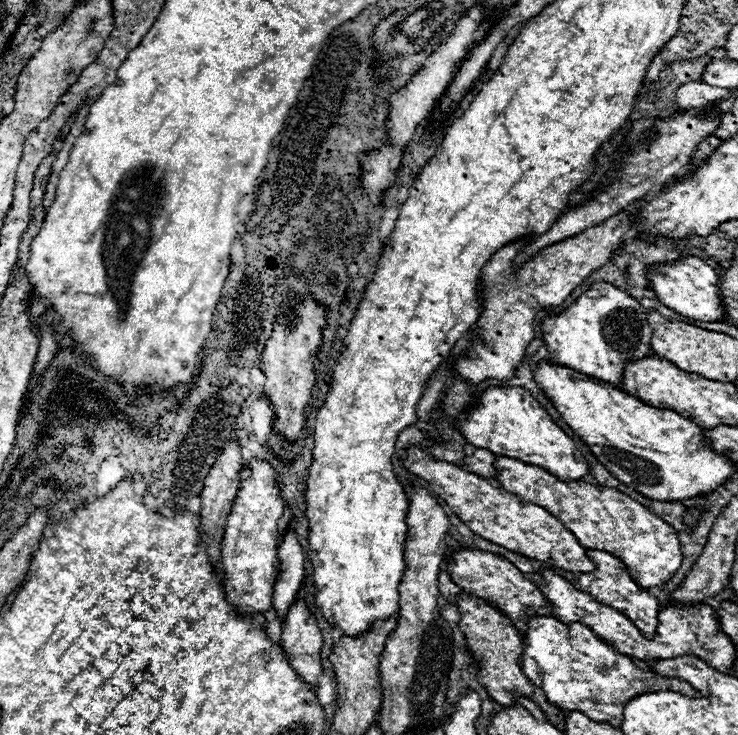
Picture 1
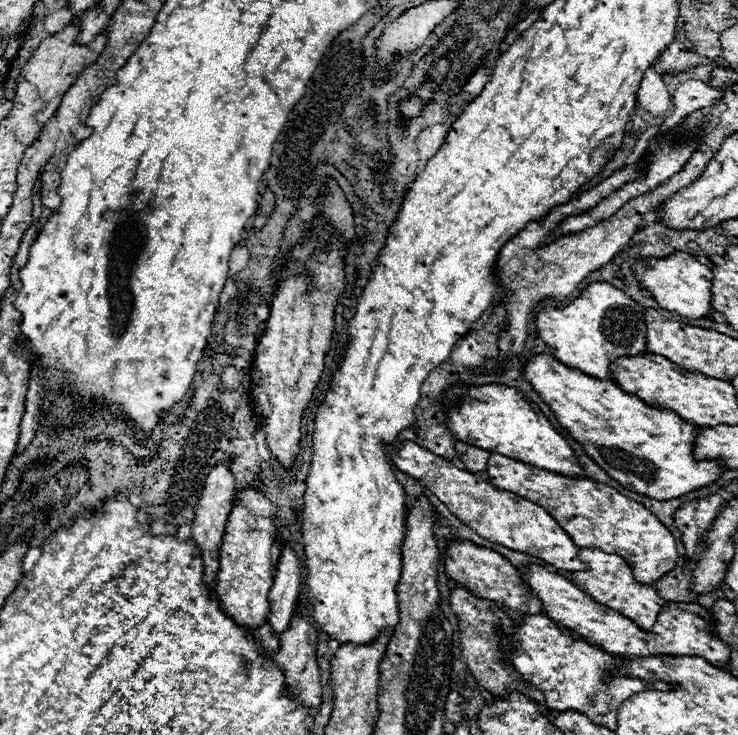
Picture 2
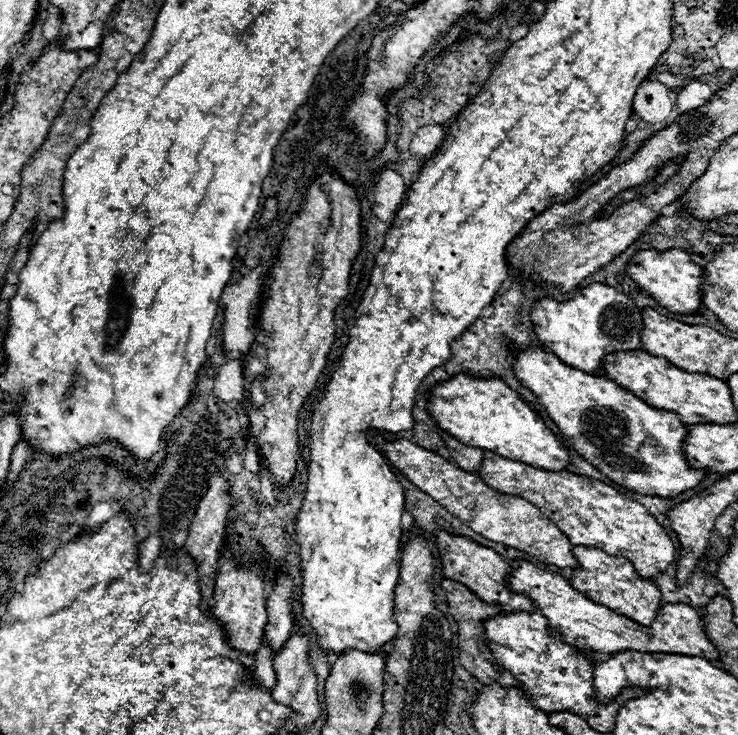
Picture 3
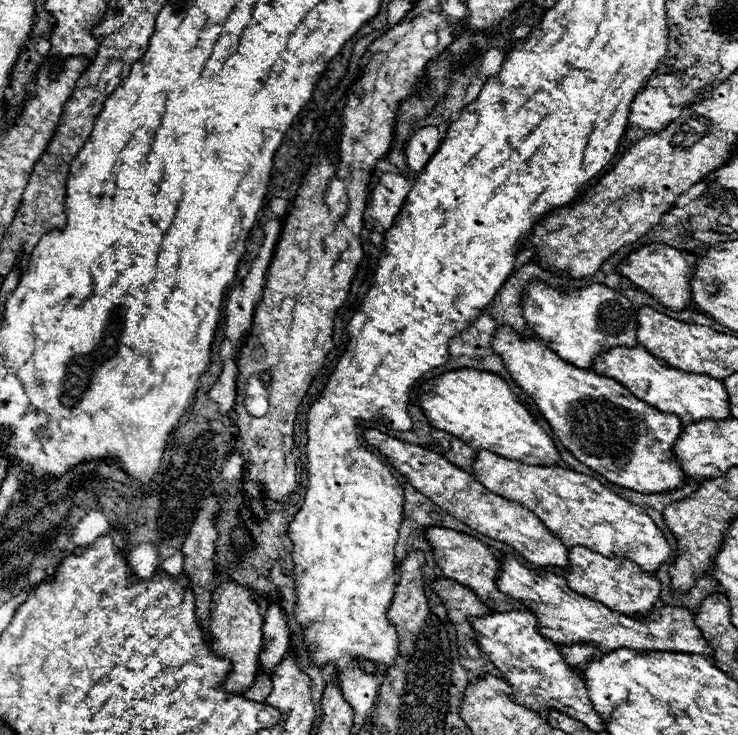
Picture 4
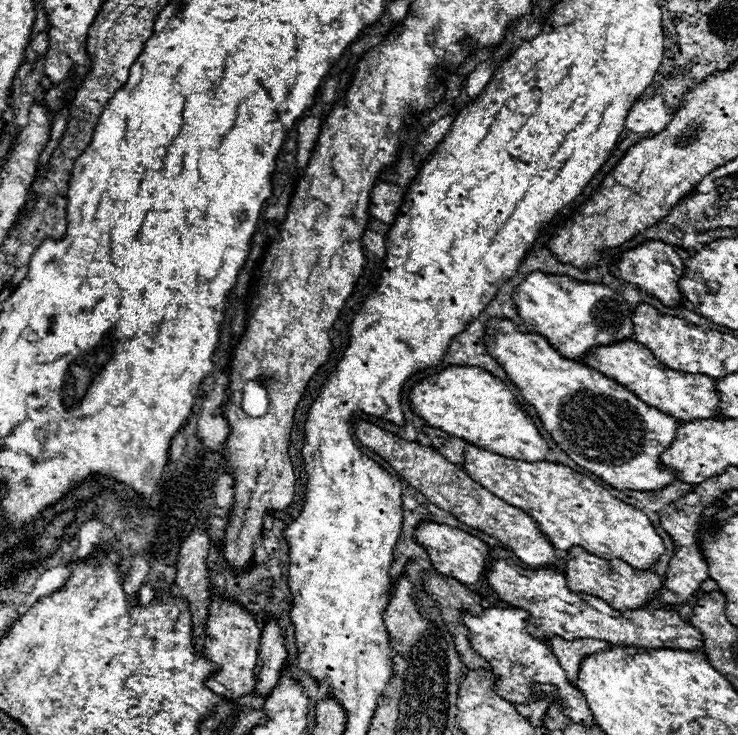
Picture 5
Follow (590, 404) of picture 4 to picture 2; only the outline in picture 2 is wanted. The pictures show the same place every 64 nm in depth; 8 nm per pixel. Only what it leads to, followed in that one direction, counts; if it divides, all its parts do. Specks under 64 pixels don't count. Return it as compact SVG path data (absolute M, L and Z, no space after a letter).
M536 354L524 360L522 368L522 376L540 392L560 426L624 488L656 496L658 500L670 500L720 478L722 468L714 460L696 462L692 458L696 426L682 420L676 412L652 408L638 396L620 390L616 382L582 374L558 362L552 354Z

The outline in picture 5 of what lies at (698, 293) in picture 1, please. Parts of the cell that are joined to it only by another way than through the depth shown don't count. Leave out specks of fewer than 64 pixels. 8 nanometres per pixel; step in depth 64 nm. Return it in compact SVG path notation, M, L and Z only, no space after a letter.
M648 240L644 244L636 246L634 250L622 252L620 260L616 262L616 268L620 270L622 280L636 284L640 290L646 290L648 294L656 296L666 306L678 306L682 302L682 292L678 290L678 280L684 272L684 262L670 244L664 244L660 240Z

